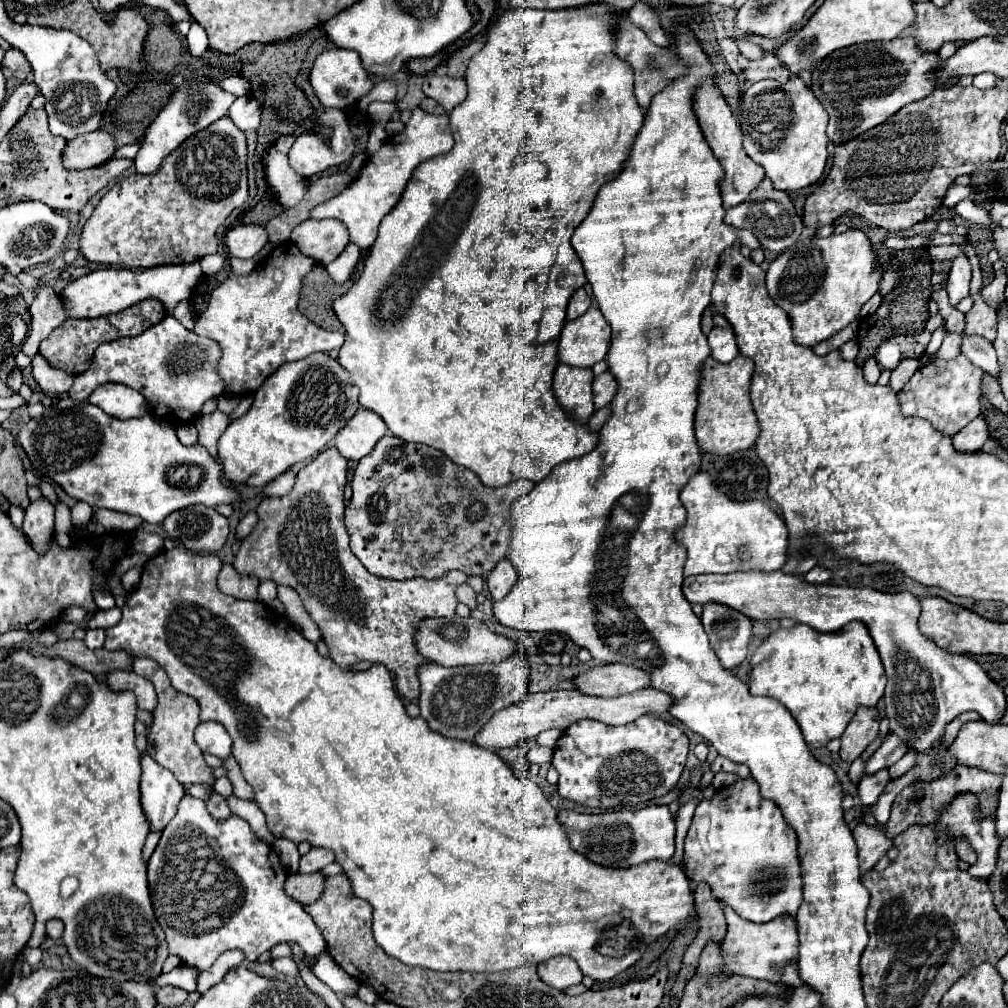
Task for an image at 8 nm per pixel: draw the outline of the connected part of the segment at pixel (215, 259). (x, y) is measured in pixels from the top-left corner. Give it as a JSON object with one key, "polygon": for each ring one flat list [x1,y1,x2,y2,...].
{"polygon":[[212,254,212,256,204,256,200,260,200,266,202,266,202,272,212,276,212,274,218,274,226,264,226,258,222,254]]}

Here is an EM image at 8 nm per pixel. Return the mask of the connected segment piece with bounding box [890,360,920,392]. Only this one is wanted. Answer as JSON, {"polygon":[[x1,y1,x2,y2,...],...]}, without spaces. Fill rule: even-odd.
{"polygon":[[902,360,902,364,892,370,892,376,890,376,890,386,898,392,902,390,902,386,914,376,914,372,920,368,920,360]]}

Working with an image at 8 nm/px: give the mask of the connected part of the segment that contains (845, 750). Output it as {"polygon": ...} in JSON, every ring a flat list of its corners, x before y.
{"polygon":[[858,708,850,724,846,726,844,734,840,736,842,760,852,762,854,756,860,756,864,748,878,736,878,724,880,724,878,708]]}

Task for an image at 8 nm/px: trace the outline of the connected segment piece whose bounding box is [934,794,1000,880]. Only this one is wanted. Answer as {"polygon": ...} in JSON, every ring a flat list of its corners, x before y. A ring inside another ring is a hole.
{"polygon":[[962,794,962,796,958,796,958,800,954,800,954,804,946,804,946,808,942,808,942,812,938,812,938,820,934,820,934,826,938,830,938,846,954,846,956,838,966,840,978,854,976,866,970,866,968,872,976,878,984,878,984,880,990,878,990,874,994,872,994,866,996,866,1000,840,996,834,994,816,982,816,978,812,978,796]]}

